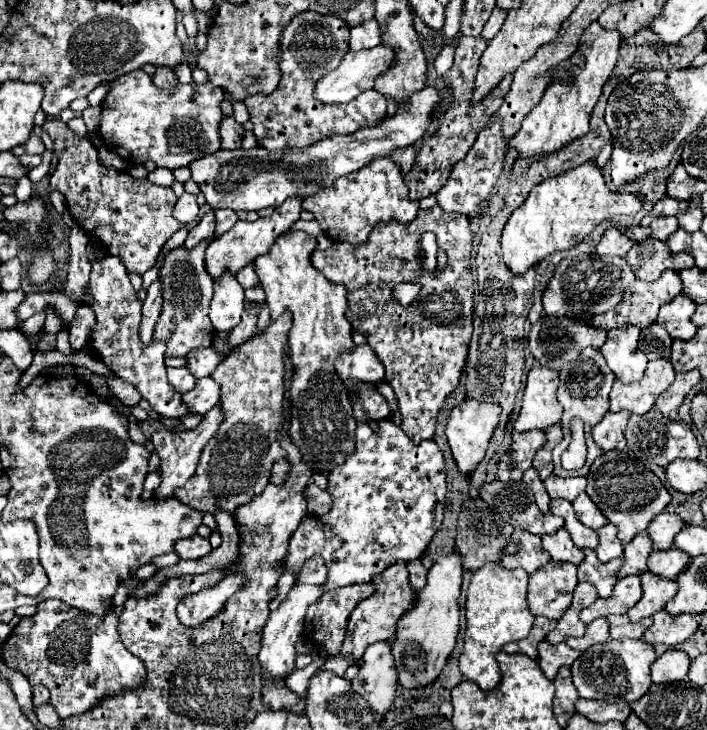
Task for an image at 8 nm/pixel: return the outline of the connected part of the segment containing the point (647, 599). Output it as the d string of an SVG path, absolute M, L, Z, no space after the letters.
M650 571L642 573L640 581L642 581L642 599L632 609L628 609L626 615L630 617L630 621L640 621L642 617L650 617L662 611L666 607L666 601L678 593L676 581L662 579Z

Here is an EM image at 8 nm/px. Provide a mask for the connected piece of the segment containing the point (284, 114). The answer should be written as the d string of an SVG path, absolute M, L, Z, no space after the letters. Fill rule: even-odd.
M300 13L296 15L288 27L282 33L282 61L280 61L280 69L282 69L282 81L278 85L278 89L272 95L252 95L244 99L244 105L250 113L250 121L254 123L252 133L258 139L258 145L268 149L268 151L280 151L280 149L304 149L308 145L314 145L316 141L334 137L334 135L350 135L356 133L362 127L370 127L376 125L384 115L386 115L386 99L382 93L376 91L364 91L360 93L360 97L356 97L356 101L350 101L348 105L324 105L320 101L314 99L312 91L316 81L338 67L342 55L348 51L348 25L336 17L330 15L320 15L320 13Z

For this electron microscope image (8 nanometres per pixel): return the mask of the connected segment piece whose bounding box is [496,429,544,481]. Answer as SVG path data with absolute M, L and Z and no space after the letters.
M512 431L512 441L508 451L498 459L498 479L502 481L518 481L524 471L532 467L534 453L544 445L544 431L518 433Z

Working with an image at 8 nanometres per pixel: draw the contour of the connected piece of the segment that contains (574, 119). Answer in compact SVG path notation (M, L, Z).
M596 21L582 33L578 53L584 53L584 65L576 69L576 81L572 85L548 85L544 91L542 101L524 117L520 131L510 141L520 157L532 157L538 153L552 153L576 137L588 133L590 113L600 97L602 85L606 83L608 75L612 73L620 49L620 33L608 33Z

